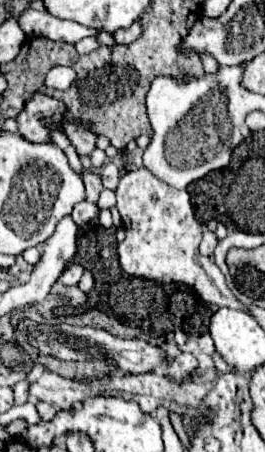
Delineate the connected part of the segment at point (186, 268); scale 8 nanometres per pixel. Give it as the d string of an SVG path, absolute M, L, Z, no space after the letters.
M137 168L121 176L115 192L117 210L127 232L125 240L117 248L117 254L121 268L127 274L157 282L179 282L195 288L195 292L207 304L247 310L247 306L241 304L227 288L221 270L209 258L199 254L201 224L193 214L191 196L187 190L175 190L173 186L159 182L151 170Z

